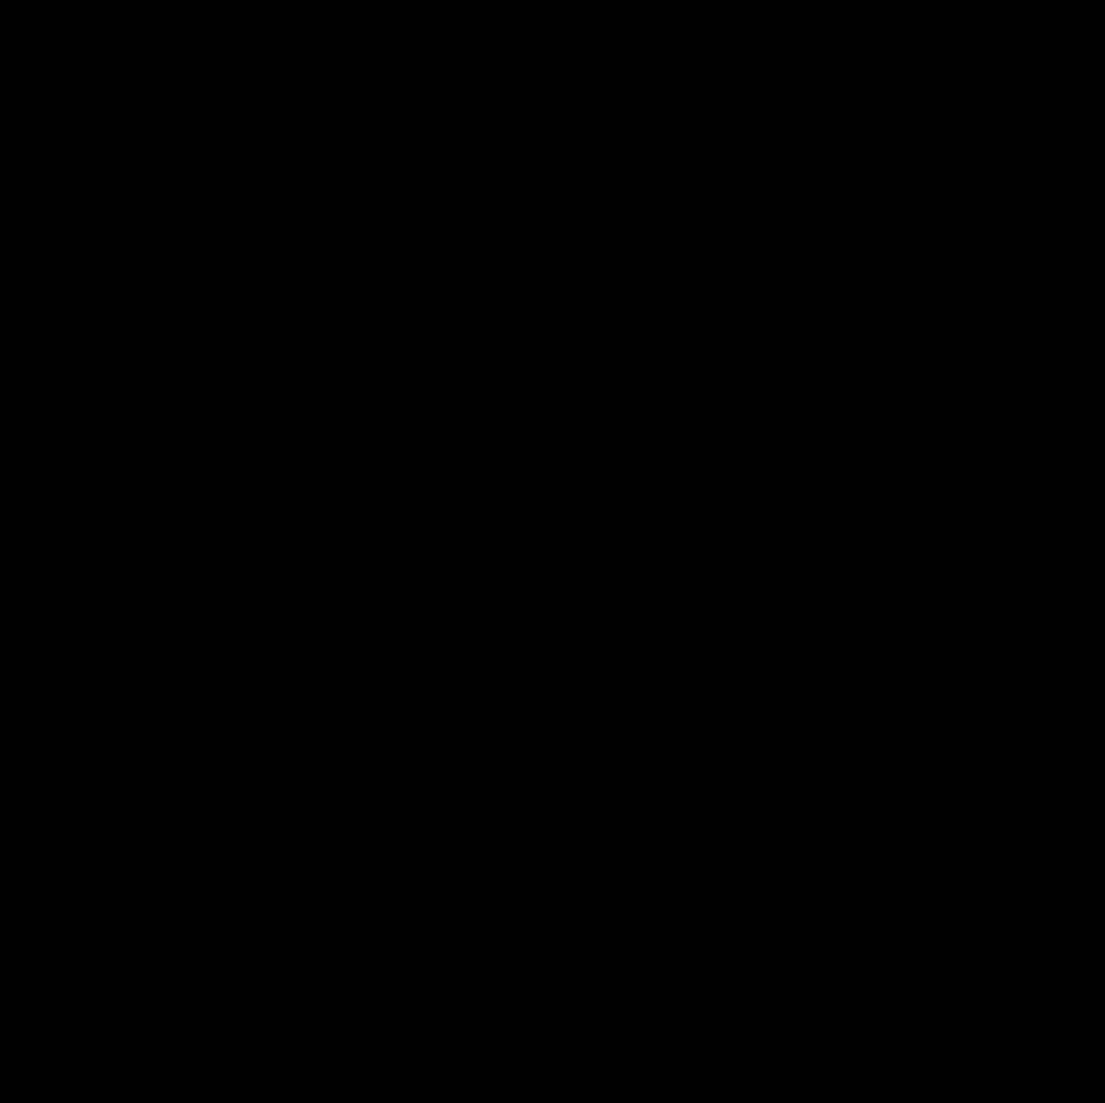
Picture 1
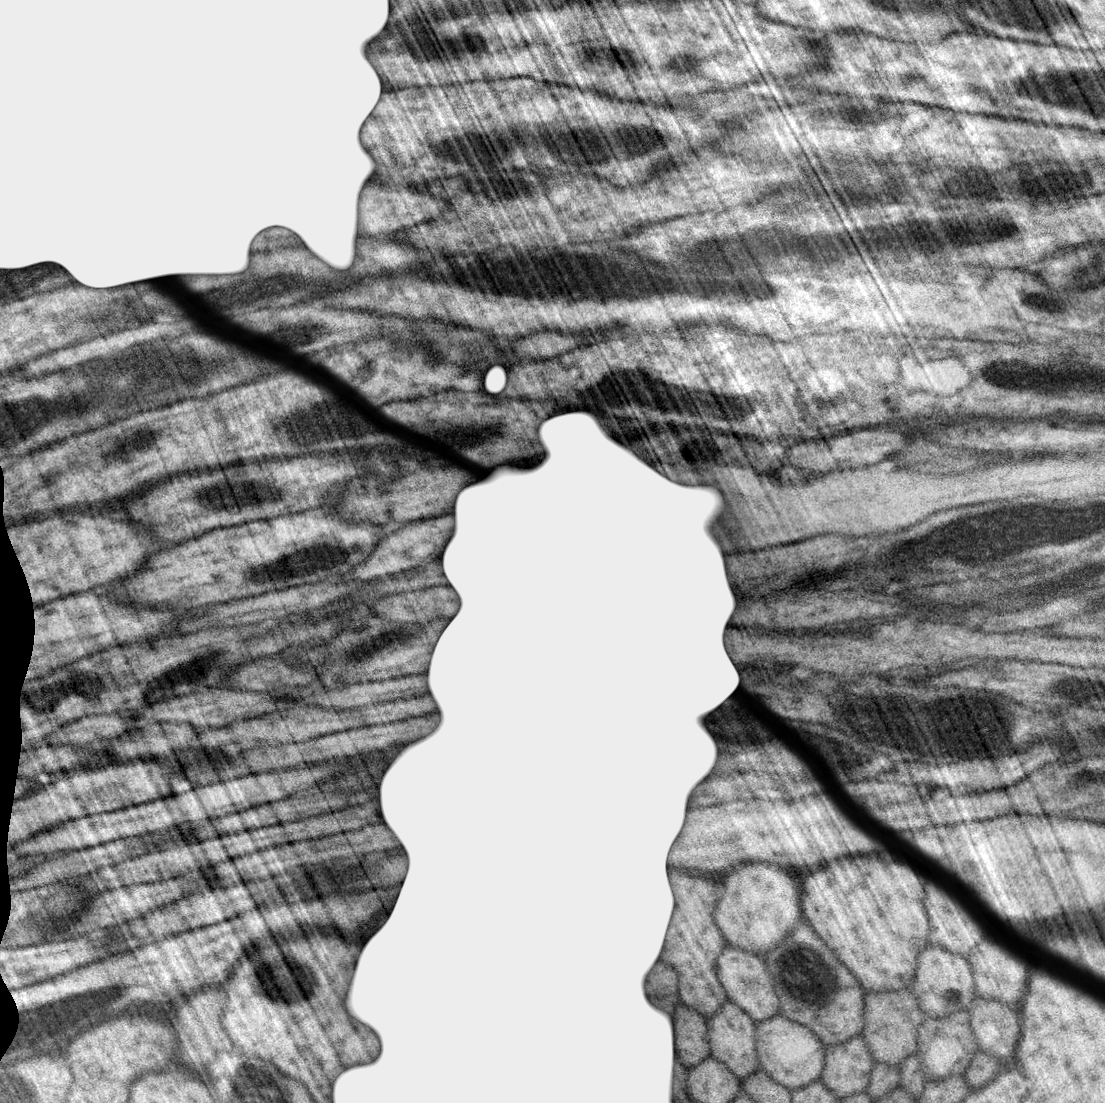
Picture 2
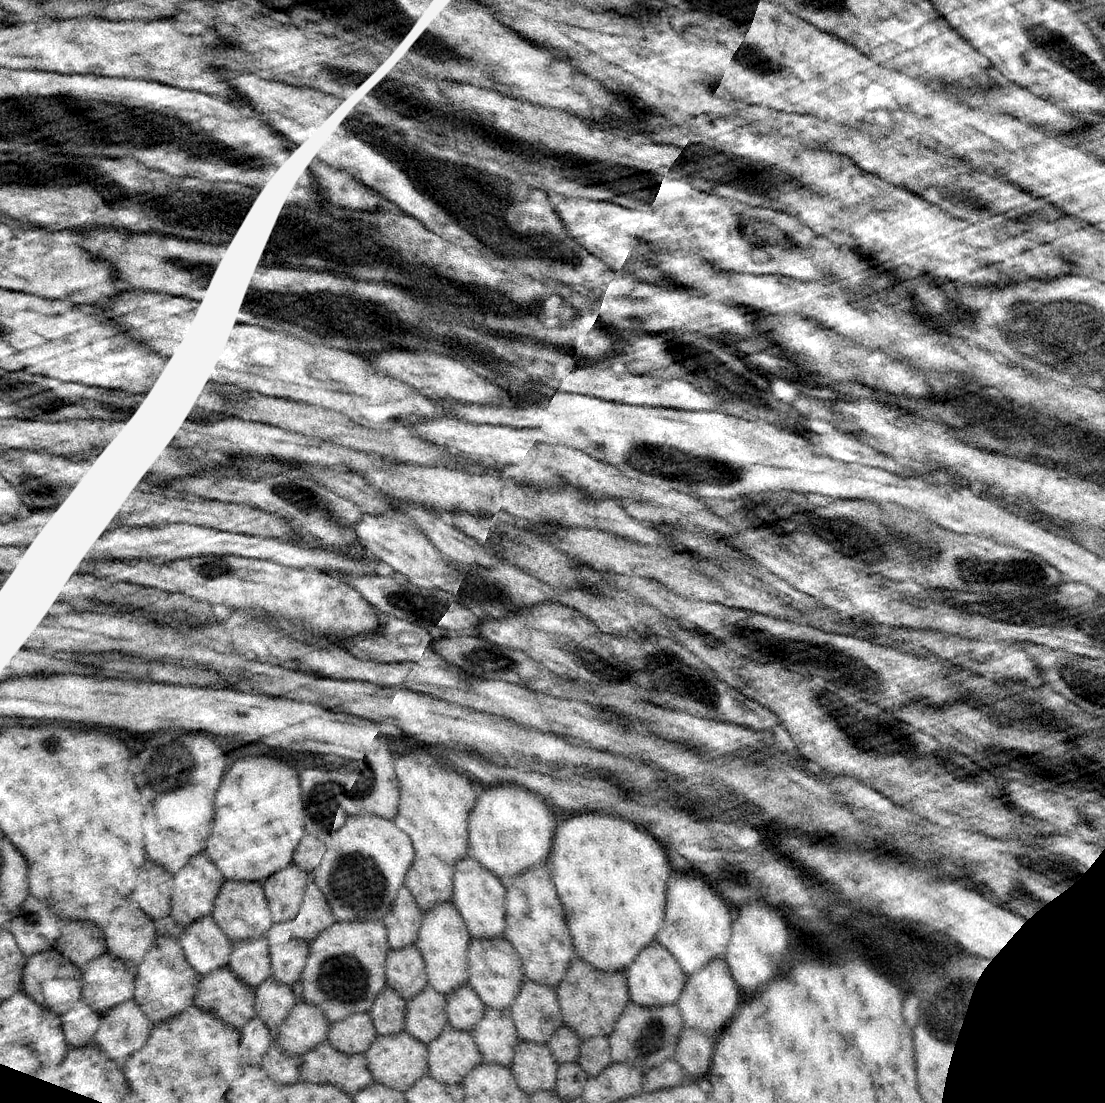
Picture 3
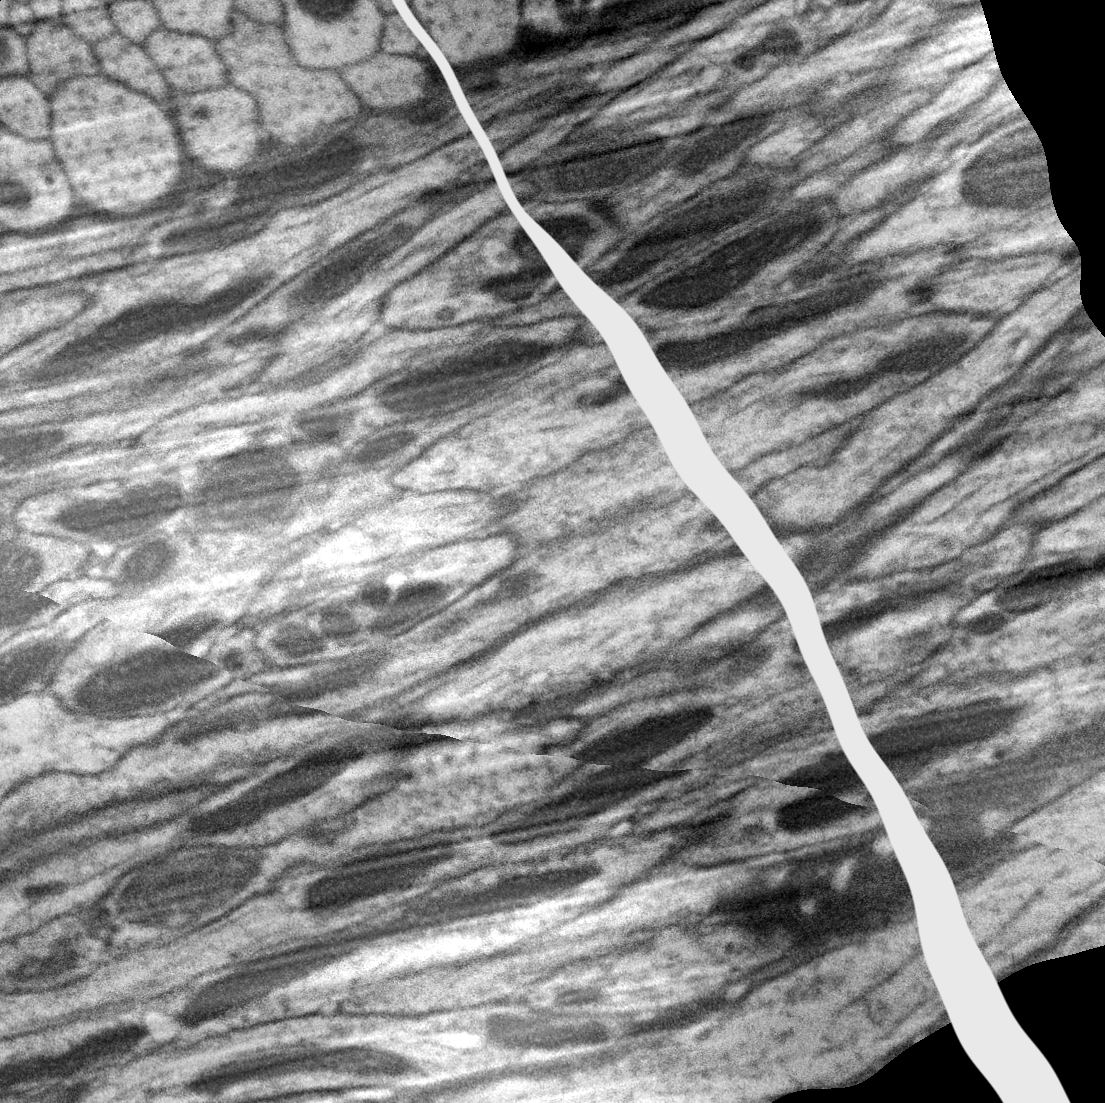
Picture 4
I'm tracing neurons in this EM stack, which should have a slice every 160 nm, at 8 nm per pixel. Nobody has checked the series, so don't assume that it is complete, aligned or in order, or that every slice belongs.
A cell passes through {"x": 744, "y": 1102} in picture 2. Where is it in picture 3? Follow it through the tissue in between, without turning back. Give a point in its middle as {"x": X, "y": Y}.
{"x": 426, "y": 1017}

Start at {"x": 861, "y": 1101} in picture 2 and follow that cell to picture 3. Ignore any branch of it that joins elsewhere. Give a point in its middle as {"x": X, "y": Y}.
{"x": 534, "y": 1066}

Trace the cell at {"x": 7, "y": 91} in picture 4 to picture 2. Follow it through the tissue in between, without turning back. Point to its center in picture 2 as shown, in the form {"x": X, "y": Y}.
{"x": 943, "y": 981}

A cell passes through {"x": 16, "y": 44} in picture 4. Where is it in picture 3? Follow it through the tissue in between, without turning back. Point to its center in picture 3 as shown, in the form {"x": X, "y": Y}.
{"x": 645, "y": 1035}

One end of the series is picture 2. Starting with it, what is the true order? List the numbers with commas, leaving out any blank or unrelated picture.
2, 3, 4

